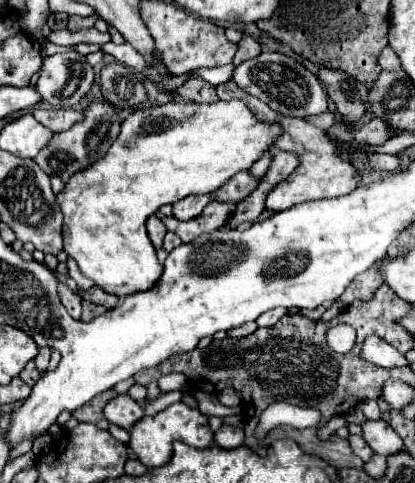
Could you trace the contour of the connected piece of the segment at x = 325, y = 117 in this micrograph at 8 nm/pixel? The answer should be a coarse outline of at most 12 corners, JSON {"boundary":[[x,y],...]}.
{"boundary":[[324,112],[304,120],[328,130],[336,122],[336,114]]}

